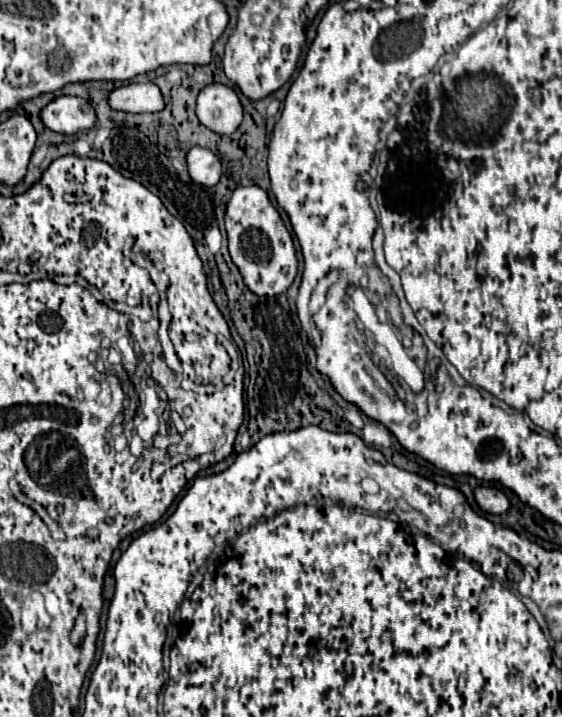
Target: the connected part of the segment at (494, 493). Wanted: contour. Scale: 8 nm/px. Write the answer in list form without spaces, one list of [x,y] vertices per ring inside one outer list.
[[[478,486],[474,490],[474,498],[476,498],[476,504],[480,506],[480,510],[484,510],[488,514],[504,514],[510,508],[510,502],[504,496],[504,492],[494,486]]]

